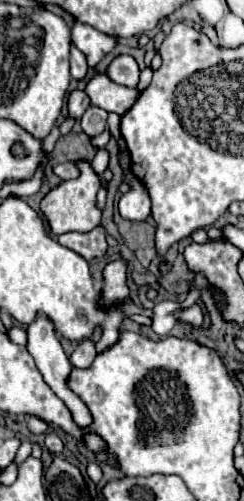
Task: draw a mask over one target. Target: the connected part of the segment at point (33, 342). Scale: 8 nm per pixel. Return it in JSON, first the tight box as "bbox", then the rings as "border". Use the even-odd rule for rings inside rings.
{"bbox":[27,312,91,426],"border":[[[39,312],[39,316],[27,326],[27,350],[29,350],[29,354],[35,358],[35,364],[37,364],[37,368],[39,368],[39,372],[43,374],[43,378],[45,378],[45,382],[51,386],[51,390],[67,404],[67,408],[71,410],[71,414],[73,414],[73,420],[77,422],[77,426],[89,426],[91,424],[91,414],[89,414],[89,410],[87,410],[87,406],[65,386],[65,380],[67,380],[67,376],[69,376],[69,372],[71,372],[71,364],[69,364],[69,360],[67,360],[67,356],[65,356],[65,352],[63,352],[63,348],[61,348],[61,342],[59,342],[59,338],[57,338],[57,332],[55,332],[55,326],[51,324],[51,320],[47,318],[47,316],[43,316],[41,312]]]}

